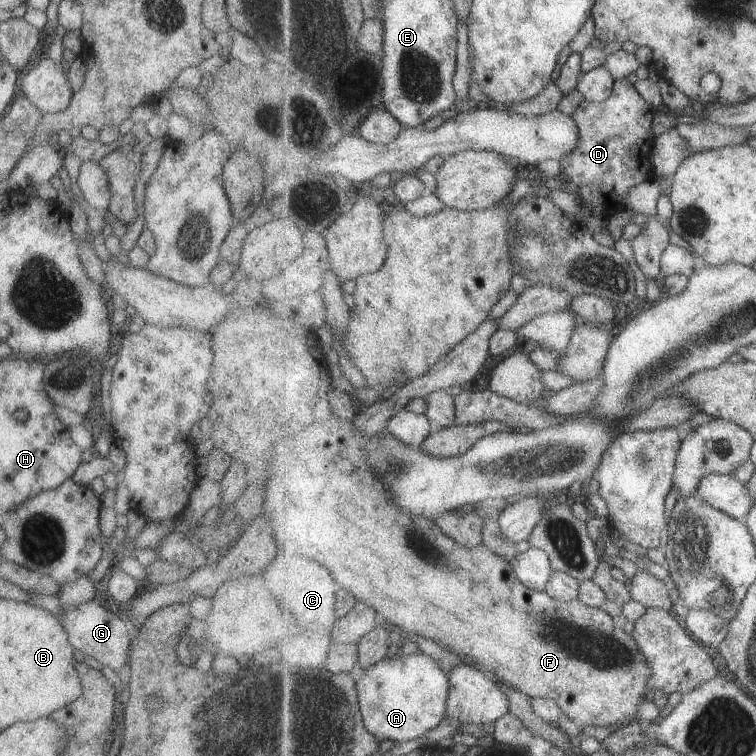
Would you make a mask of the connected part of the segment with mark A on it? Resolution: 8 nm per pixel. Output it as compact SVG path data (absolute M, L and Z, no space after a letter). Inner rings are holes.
M420 650L410 654L397 652L392 657L381 660L367 672L356 676L356 679L365 728L368 728L369 732L380 738L381 741L393 740L397 744L421 738L430 730L437 728L447 716L451 690L450 678L447 678L447 674L441 670L438 660L433 660L431 656L423 654Z

